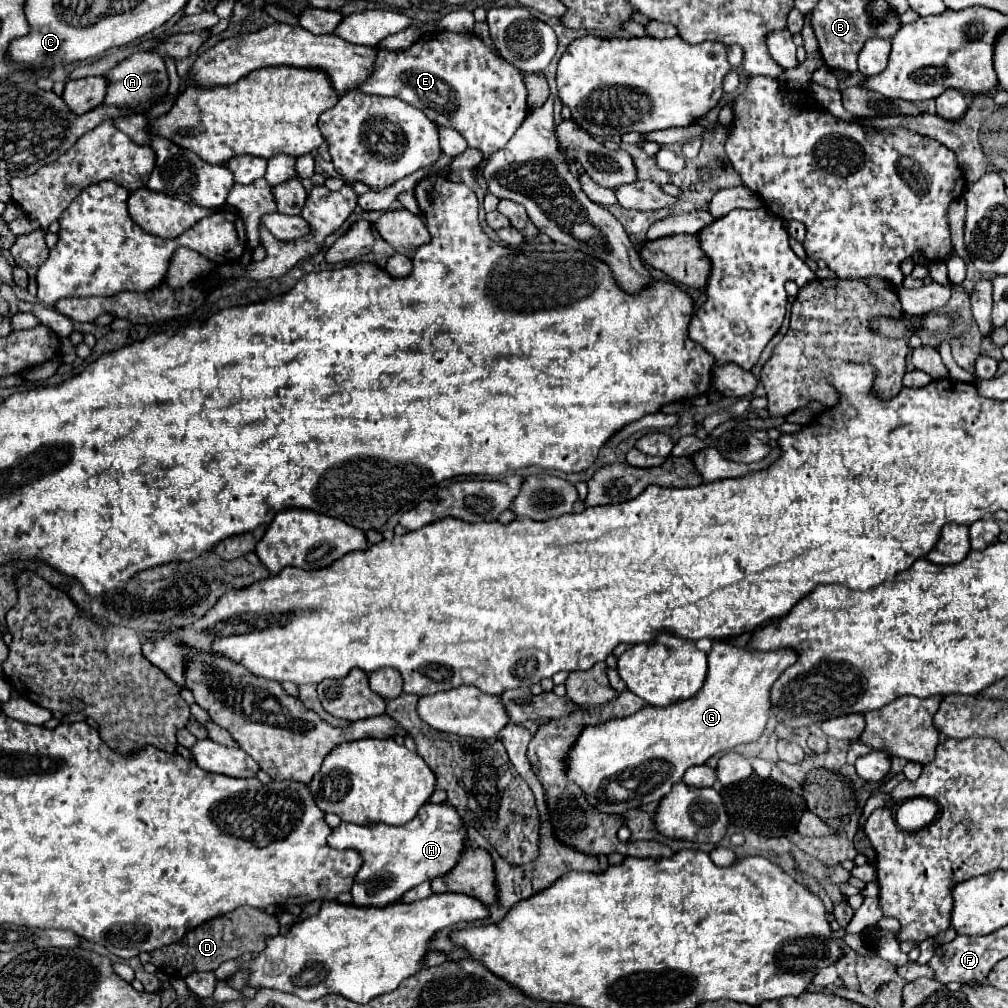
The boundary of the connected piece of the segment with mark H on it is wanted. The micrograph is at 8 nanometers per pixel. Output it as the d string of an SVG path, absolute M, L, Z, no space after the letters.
M426 803L414 819L406 825L372 825L362 827L354 823L340 823L332 829L328 845L332 849L354 849L362 857L362 867L354 877L352 903L360 907L386 907L422 881L444 875L454 867L458 855L464 851L464 827L462 819L448 805Z

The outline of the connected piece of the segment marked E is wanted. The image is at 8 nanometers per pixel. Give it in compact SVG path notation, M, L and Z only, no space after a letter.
M426 33L406 49L390 51L378 47L370 77L354 89L382 97L400 97L402 101L426 113L426 117L430 117L430 121L434 121L436 125L454 127L466 139L468 147L482 151L484 161L514 137L516 129L522 125L528 113L526 87L520 71L498 57L494 51L490 51L474 33Z

